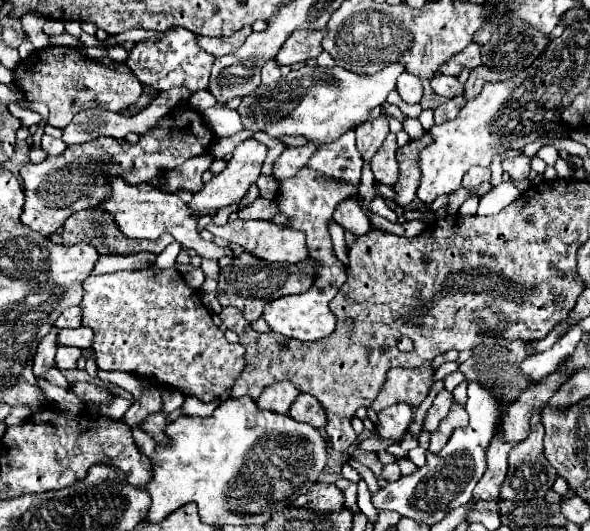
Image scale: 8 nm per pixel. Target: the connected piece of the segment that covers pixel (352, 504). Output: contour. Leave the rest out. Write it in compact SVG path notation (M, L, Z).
M340 478L336 482L336 486L344 492L344 498L346 498L344 504L346 504L346 508L352 514L360 514L360 508L356 508L356 504L358 504L358 486L354 482L350 482L350 480L344 480L344 478Z

